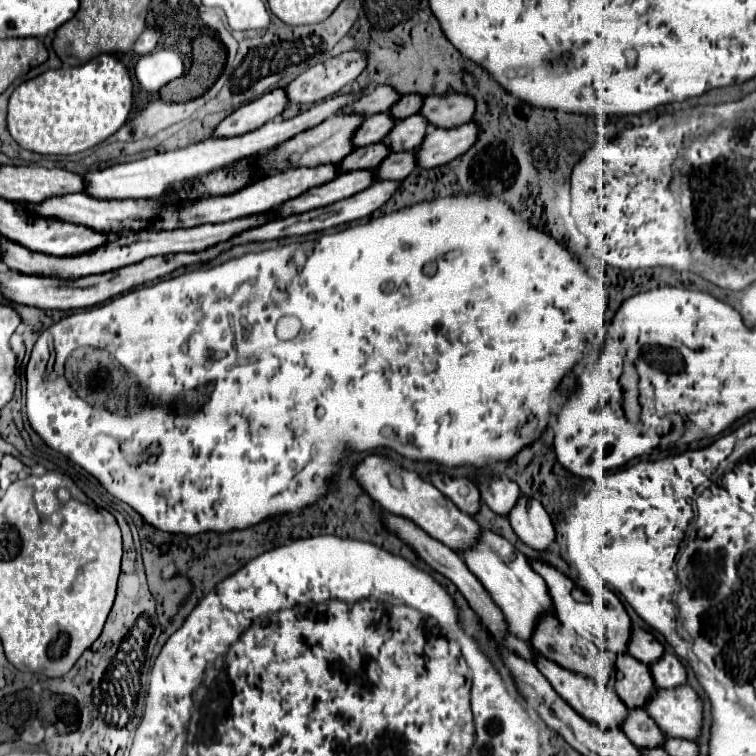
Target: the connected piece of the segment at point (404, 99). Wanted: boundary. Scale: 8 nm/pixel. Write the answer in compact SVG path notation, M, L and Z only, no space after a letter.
M407 94L407 96L401 96L397 100L397 104L389 110L391 116L395 116L395 120L403 120L407 116L413 116L419 112L423 104L423 96L417 96L417 94Z

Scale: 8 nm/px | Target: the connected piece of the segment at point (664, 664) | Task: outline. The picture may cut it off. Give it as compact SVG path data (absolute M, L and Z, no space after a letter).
M665 652L655 664L649 664L649 670L655 680L655 686L661 688L675 688L679 684L685 684L687 678L687 672L679 658L675 658L675 654L669 652Z

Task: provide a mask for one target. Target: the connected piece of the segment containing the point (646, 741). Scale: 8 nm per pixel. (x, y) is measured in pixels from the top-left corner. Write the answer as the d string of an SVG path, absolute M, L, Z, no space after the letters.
M629 708L631 712L631 720L627 720L627 724L623 724L621 732L625 732L625 736L637 746L637 748L655 748L663 744L665 734L657 728L657 724L647 716L645 710L637 710L637 708Z

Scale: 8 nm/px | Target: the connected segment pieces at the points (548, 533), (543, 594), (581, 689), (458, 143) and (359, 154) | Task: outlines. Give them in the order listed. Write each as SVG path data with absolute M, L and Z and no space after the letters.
M521 494L515 508L511 508L509 522L515 534L535 550L545 550L555 540L555 530L543 504L525 494Z
M483 528L483 540L479 540L479 548L475 548L475 552L465 552L463 562L467 564L467 568L471 568L471 572L475 572L475 576L479 576L483 588L491 592L491 598L507 620L507 628L511 628L511 632L515 632L519 640L529 640L535 622L541 614L551 612L553 604L545 580L531 570L527 558L509 540Z
M539 656L537 668L551 682L555 692L563 700L567 700L569 706L573 706L587 720L597 722L603 730L619 728L621 720L627 716L627 706L619 700L619 696L611 686L599 686L595 680L587 680L587 676L575 676L575 672L567 672L567 668L559 668L557 664L551 664L551 660L543 660L543 656Z
M467 122L451 130L429 126L427 136L423 138L423 146L415 150L417 154L415 164L417 168L427 168L427 170L443 166L455 160L457 156L465 154L473 146L475 138L477 138L475 122Z
M383 142L357 148L339 162L339 174L359 170L359 168L377 168L387 154L389 154L389 148Z

